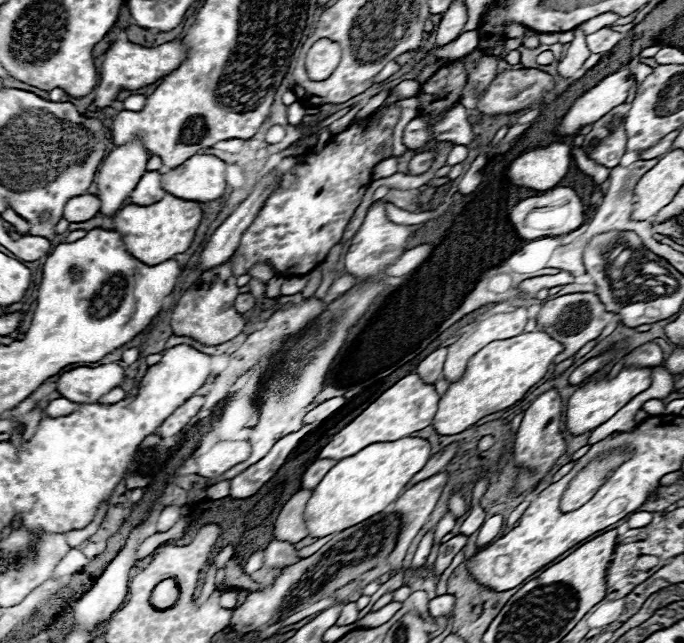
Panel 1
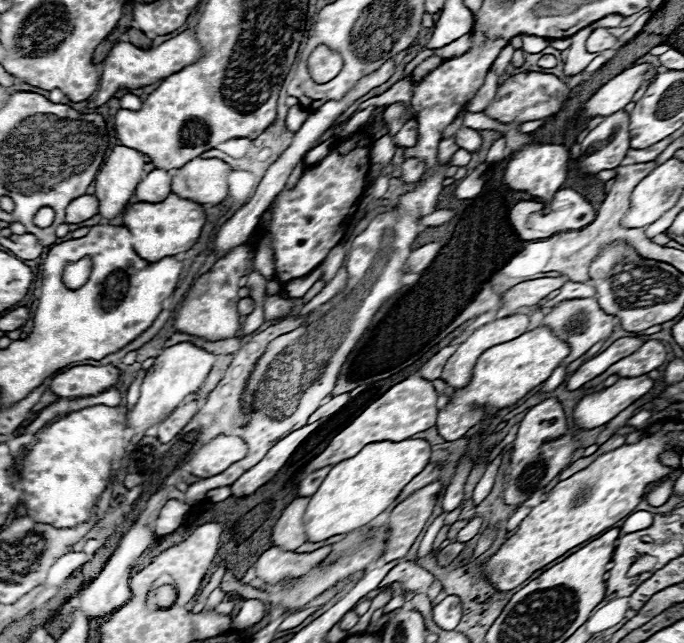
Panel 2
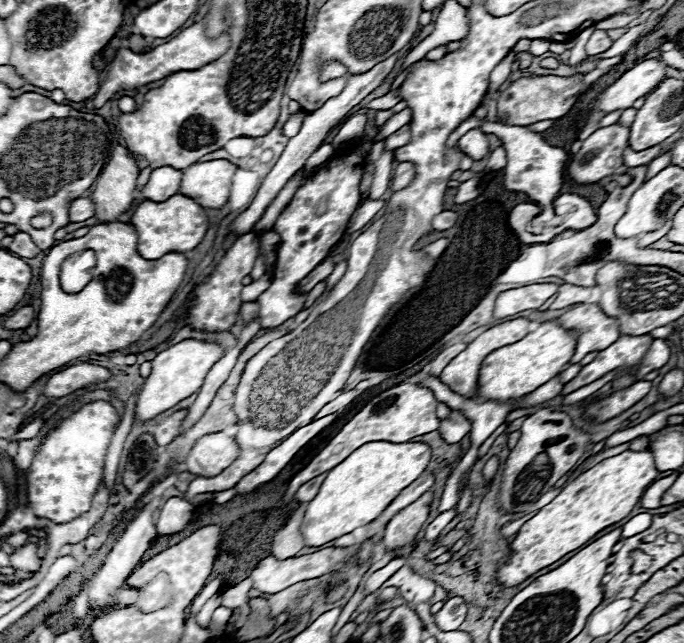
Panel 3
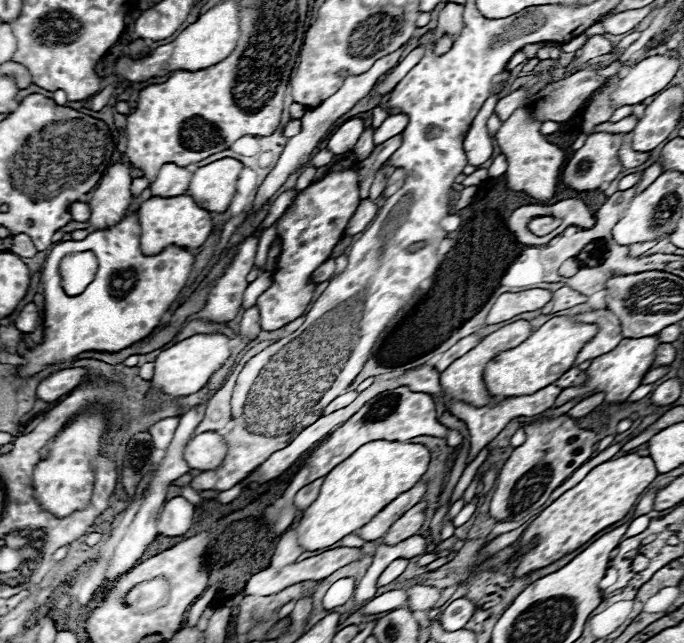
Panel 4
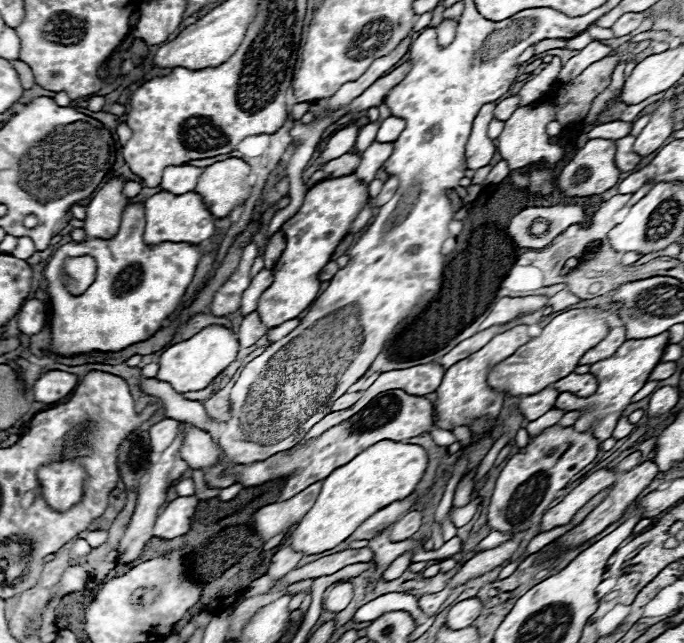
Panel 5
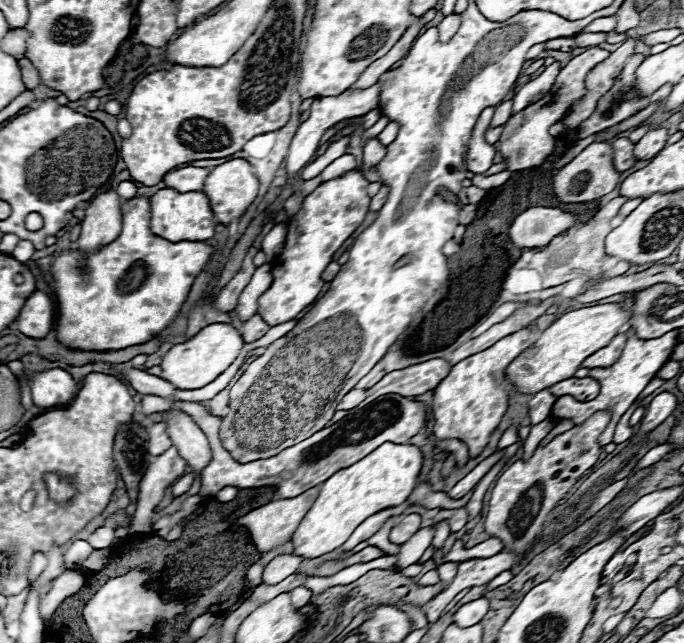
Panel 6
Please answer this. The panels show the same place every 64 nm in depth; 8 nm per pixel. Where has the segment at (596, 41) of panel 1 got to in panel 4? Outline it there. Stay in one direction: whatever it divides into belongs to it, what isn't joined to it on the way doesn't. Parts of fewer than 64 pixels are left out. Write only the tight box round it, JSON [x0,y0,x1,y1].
[578,36,612,64]

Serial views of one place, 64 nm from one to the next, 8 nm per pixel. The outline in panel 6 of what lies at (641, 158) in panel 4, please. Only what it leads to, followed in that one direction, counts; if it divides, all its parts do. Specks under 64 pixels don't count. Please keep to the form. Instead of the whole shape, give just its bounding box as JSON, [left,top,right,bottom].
[612,138,636,172]

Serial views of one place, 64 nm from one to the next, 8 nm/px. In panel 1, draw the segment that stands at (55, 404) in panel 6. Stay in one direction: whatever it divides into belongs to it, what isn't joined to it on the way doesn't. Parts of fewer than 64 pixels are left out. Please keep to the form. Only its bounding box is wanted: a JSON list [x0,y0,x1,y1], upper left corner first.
[56,364,124,402]

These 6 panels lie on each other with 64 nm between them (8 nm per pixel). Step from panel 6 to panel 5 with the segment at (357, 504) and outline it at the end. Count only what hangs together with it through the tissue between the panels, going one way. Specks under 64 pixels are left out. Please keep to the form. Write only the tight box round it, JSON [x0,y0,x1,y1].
[290,440,426,556]

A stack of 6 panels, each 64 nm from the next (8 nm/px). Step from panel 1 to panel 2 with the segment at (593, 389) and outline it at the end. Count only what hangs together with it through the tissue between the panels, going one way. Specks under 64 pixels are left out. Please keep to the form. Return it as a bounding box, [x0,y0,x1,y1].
[574,374,654,428]

